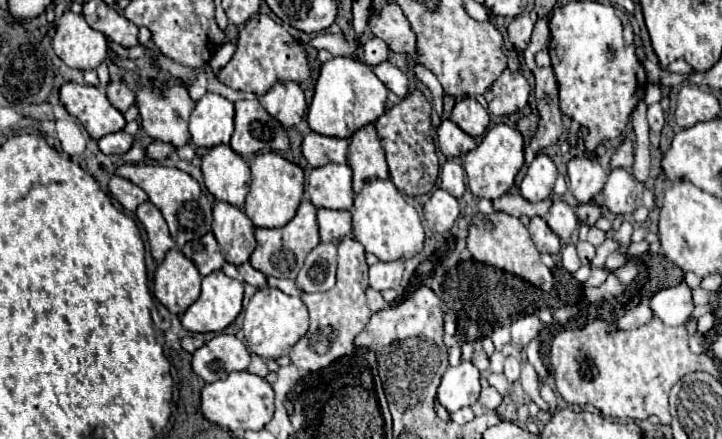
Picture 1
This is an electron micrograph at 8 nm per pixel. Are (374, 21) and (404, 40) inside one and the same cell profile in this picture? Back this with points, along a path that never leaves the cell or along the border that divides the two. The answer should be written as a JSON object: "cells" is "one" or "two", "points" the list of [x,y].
{"cells":"one","points":[[389,28]]}

